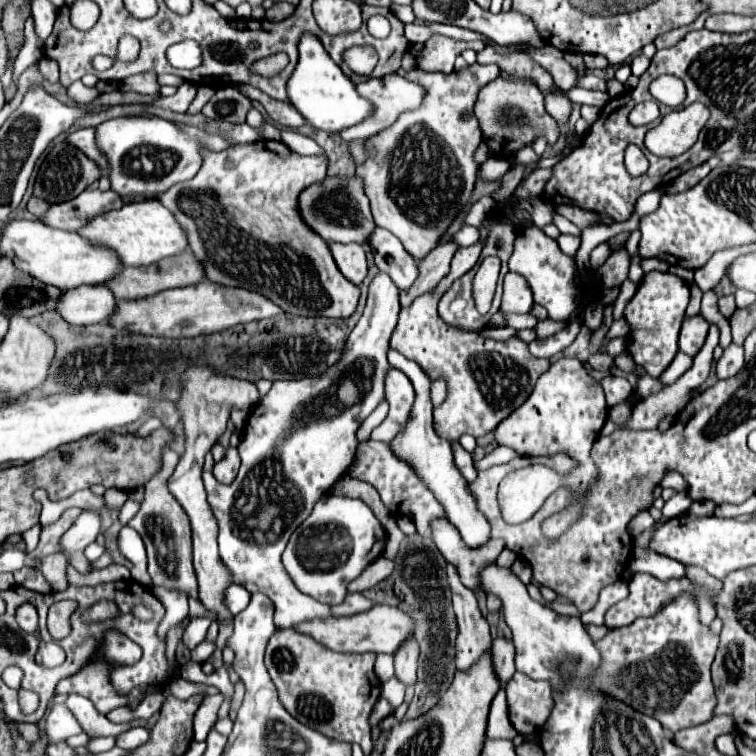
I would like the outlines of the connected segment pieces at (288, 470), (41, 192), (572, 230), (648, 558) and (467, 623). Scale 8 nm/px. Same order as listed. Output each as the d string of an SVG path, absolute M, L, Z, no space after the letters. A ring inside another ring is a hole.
M378 272L369 285L366 300L366 308L350 332L342 358L330 366L324 374L304 378L304 380L280 380L274 382L270 392L262 398L262 406L258 406L246 424L242 442L237 447L242 458L242 466L238 472L238 478L234 482L244 482L242 486L224 486L218 484L212 476L212 472L202 472L204 488L208 494L208 504L212 506L212 512L218 520L218 546L220 546L220 560L224 566L232 572L232 582L244 586L248 592L262 590L270 596L270 600L276 606L274 624L278 628L292 628L296 624L308 622L308 620L326 620L332 618L330 606L302 594L296 590L294 582L286 574L282 566L282 552L286 548L286 542L290 534L306 520L314 504L322 494L326 494L332 484L344 474L344 470L350 466L356 454L356 432L360 424L366 420L366 416L384 400L384 380L390 370L390 364L386 360L386 352L390 348L390 336L398 322L398 286L390 280L390 276ZM256 482L268 482L268 486L262 490L246 490L248 484Z
M60 136L50 144L50 148L44 152L40 160L40 168L38 168L36 184L34 184L34 196L48 200L52 204L72 200L80 192L84 192L90 184L94 184L98 178L100 178L98 164L86 158L86 154L82 154L82 150L78 150L76 146L70 146L70 142L66 142L64 136Z
M552 214L552 224L562 232L562 234L574 234L574 236L580 236L580 228L576 224L572 224L570 220L566 220L564 216L560 214Z
M636 548L632 554L630 554L630 562L628 562L630 570L632 572L644 572L644 574L650 574L658 580L672 580L672 578L684 578L686 576L686 568L672 560L672 558L666 558L662 554L654 554L654 550L646 548Z
M448 562L448 586L452 592L454 612L458 620L458 638L456 638L456 668L468 670L490 646L490 626L480 614L476 596L468 590L458 576L454 564Z

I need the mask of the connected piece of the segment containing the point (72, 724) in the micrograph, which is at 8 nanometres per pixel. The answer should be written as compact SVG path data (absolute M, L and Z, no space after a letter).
M56 704L46 716L46 726L42 732L46 744L56 744L56 742L66 742L70 736L82 734L82 728L78 726L78 720L64 704Z

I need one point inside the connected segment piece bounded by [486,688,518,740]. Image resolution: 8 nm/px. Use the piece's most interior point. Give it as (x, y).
(499, 726)

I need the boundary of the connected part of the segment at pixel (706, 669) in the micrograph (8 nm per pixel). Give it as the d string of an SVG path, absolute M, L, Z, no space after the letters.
M684 592L678 598L670 600L666 606L662 606L658 614L636 620L630 626L614 628L604 640L596 642L596 648L602 654L602 668L598 670L596 686L600 690L606 690L606 694L630 704L634 710L656 718L670 732L698 726L712 718L712 710L716 706L710 666L718 650L718 642L720 636L714 634L710 626L704 626L700 622L696 600L688 592Z

